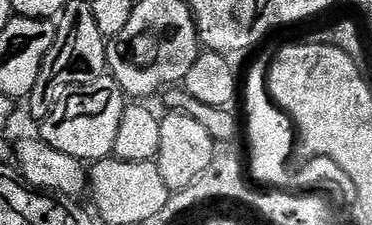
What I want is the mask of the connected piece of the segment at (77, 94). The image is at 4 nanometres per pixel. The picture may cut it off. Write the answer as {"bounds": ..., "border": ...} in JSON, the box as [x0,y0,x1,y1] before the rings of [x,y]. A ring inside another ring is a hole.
{"bounds":[41,75,125,163],"border":[[[104,75],[88,85],[75,85],[56,101],[51,113],[42,118],[41,140],[65,155],[73,155],[78,161],[94,163],[113,154],[113,142],[117,139],[117,126],[125,104],[125,94],[115,78]]]}

